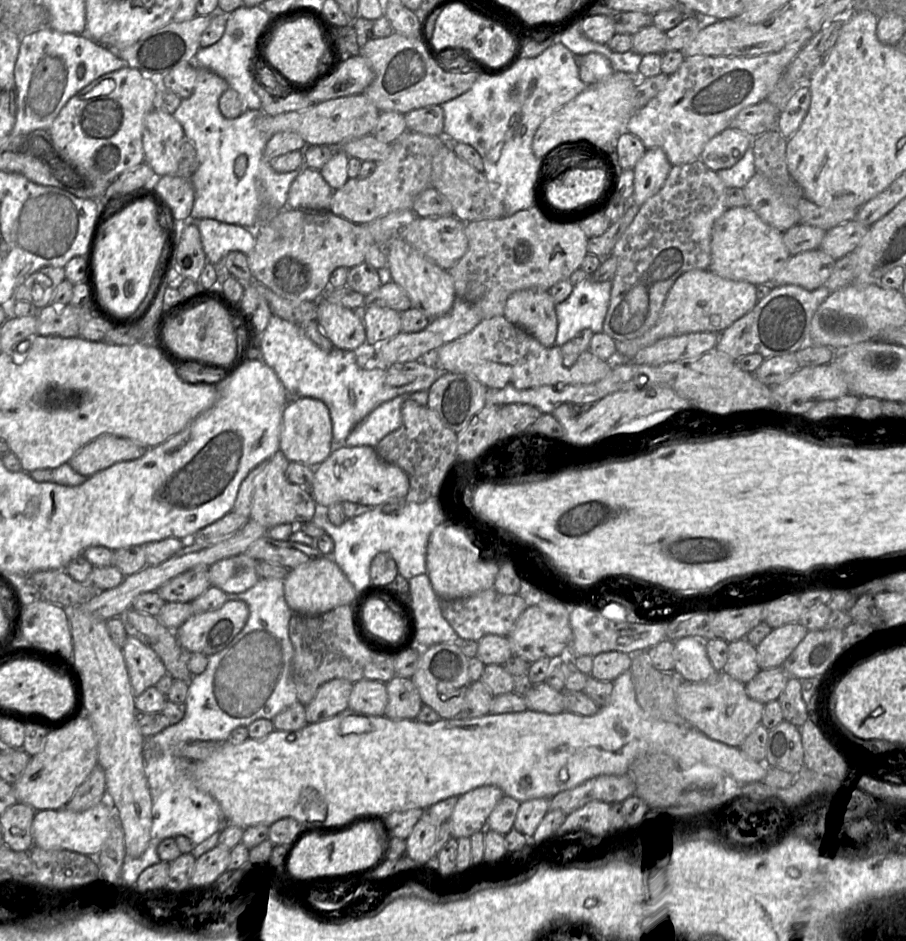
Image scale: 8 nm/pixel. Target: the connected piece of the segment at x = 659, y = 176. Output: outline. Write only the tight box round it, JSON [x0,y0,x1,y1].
[631,148,671,206]

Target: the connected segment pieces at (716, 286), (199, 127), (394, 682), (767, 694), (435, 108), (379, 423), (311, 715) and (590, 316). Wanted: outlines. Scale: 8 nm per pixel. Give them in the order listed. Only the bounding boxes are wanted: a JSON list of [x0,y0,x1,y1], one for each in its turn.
[[616,269,757,360],[174,66,304,229],[384,675,424,719],[745,667,789,704],[404,105,444,137],[344,390,429,448],[305,678,353,723],[555,276,612,347]]

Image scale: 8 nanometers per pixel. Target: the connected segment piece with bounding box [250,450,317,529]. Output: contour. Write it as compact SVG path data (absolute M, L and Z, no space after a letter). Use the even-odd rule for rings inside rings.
M278 450L270 459L267 467L257 478L253 496L250 520L258 522L267 529L280 524L302 525L311 522L317 511L317 504L311 493L300 485L291 483L286 476L290 461Z

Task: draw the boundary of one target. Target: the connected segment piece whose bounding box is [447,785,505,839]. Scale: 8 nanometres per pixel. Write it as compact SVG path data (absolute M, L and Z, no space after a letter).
M494 785L481 786L459 796L447 820L452 838L470 838L474 833L484 831L490 813L504 796L504 792Z

